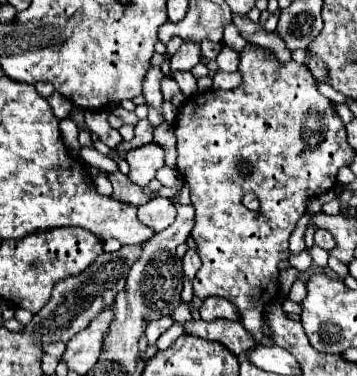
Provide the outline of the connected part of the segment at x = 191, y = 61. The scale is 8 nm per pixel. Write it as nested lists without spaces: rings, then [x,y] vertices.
[[[183,41],[179,51],[171,57],[171,75],[175,71],[189,71],[199,63],[199,43]]]

